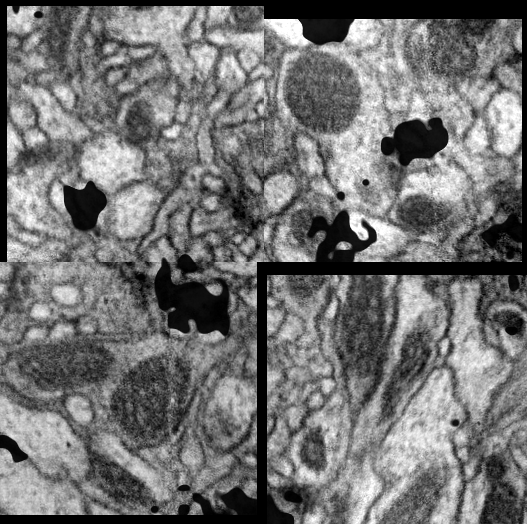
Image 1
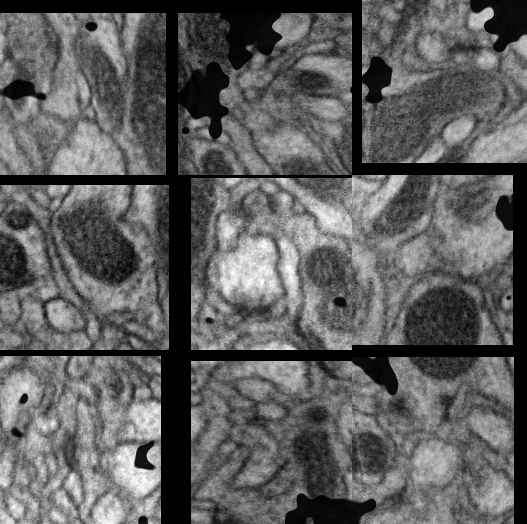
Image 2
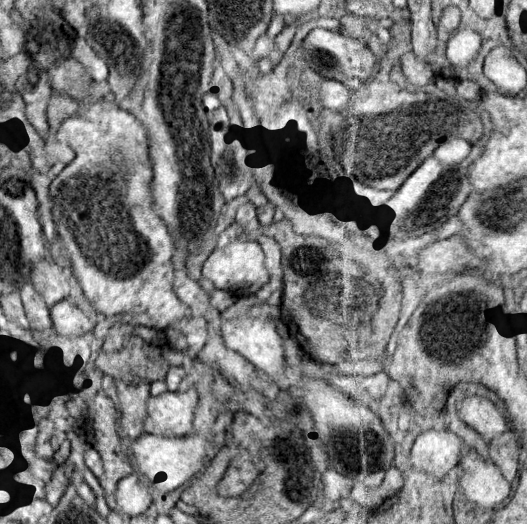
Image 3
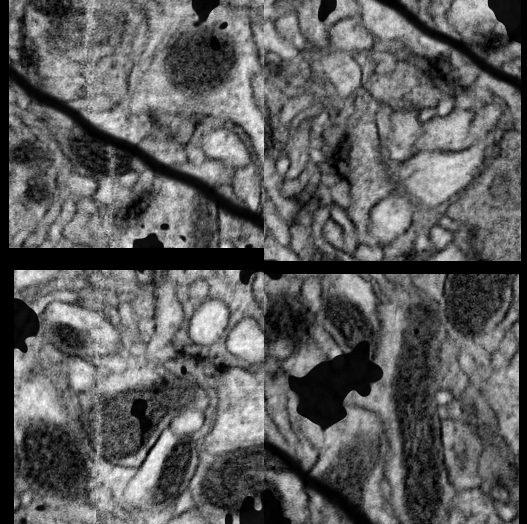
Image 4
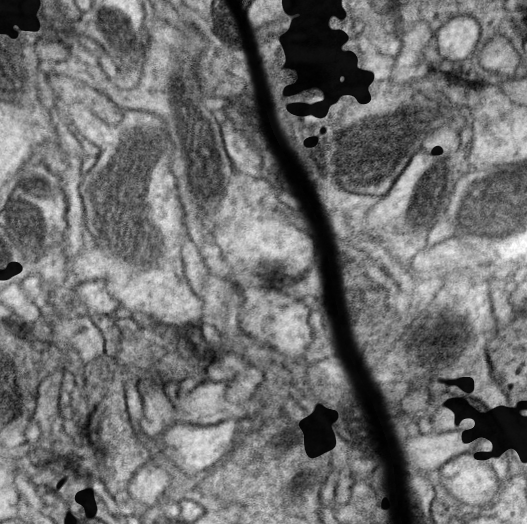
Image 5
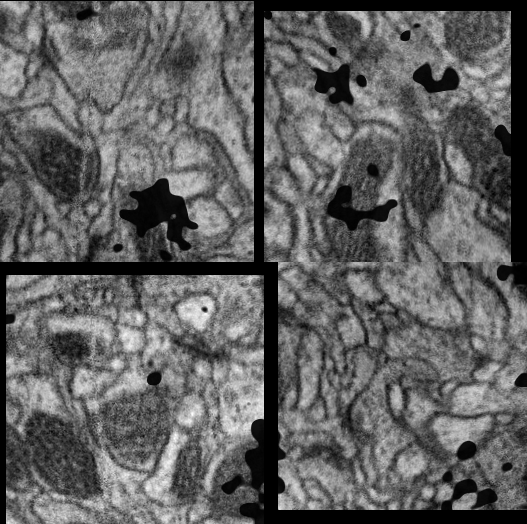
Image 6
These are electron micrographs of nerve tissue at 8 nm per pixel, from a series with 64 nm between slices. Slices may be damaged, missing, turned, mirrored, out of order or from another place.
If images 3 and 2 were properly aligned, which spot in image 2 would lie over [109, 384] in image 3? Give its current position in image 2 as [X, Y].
[92, 387]

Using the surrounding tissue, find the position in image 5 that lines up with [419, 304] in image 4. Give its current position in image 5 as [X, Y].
[187, 22]

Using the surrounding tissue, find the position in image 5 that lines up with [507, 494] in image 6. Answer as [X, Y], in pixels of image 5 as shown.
[260, 513]

